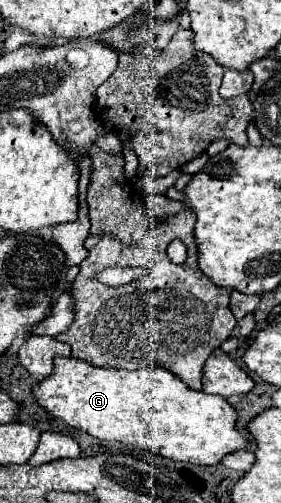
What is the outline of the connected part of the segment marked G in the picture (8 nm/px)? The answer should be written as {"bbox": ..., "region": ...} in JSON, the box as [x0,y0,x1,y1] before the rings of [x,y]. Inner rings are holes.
{"bbox":[33,358,251,464],"region":[[[55,358],[55,368],[49,378],[33,388],[37,402],[53,416],[61,418],[73,428],[85,430],[99,440],[117,440],[123,444],[139,446],[153,454],[191,462],[191,464],[219,464],[227,454],[249,448],[251,438],[237,428],[237,410],[223,396],[211,396],[201,390],[191,390],[187,384],[161,366],[141,370],[107,370],[91,366],[79,358]]]}

